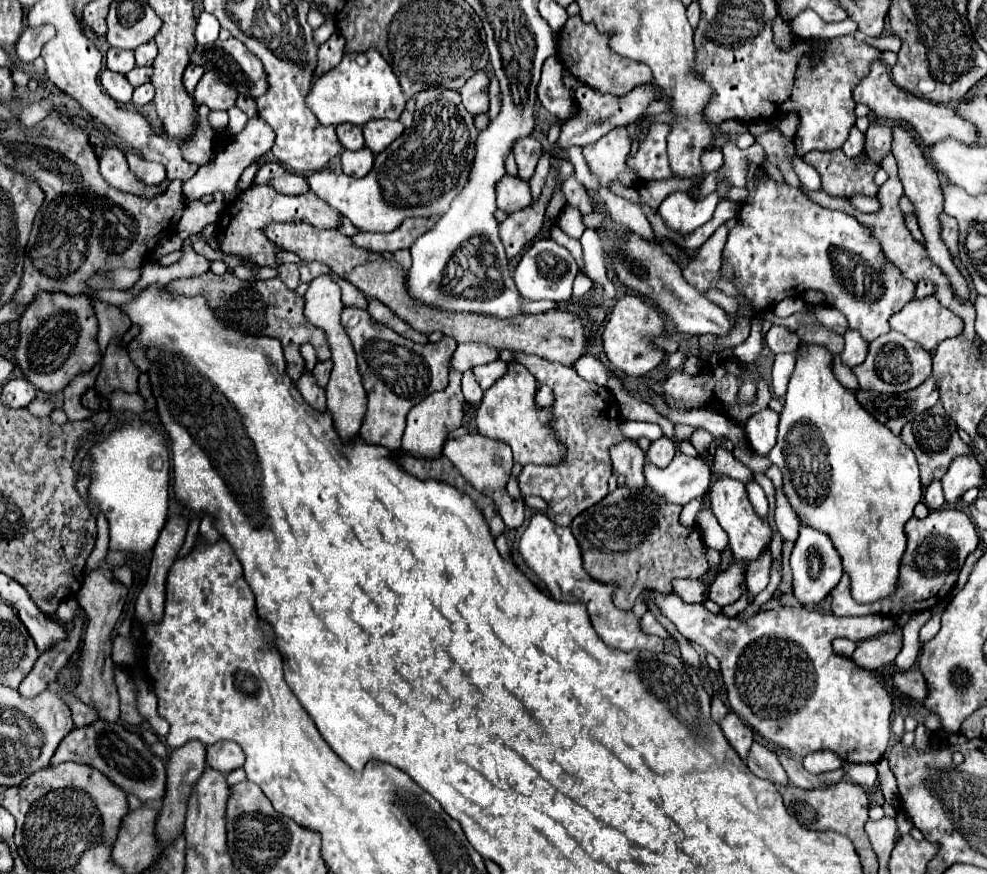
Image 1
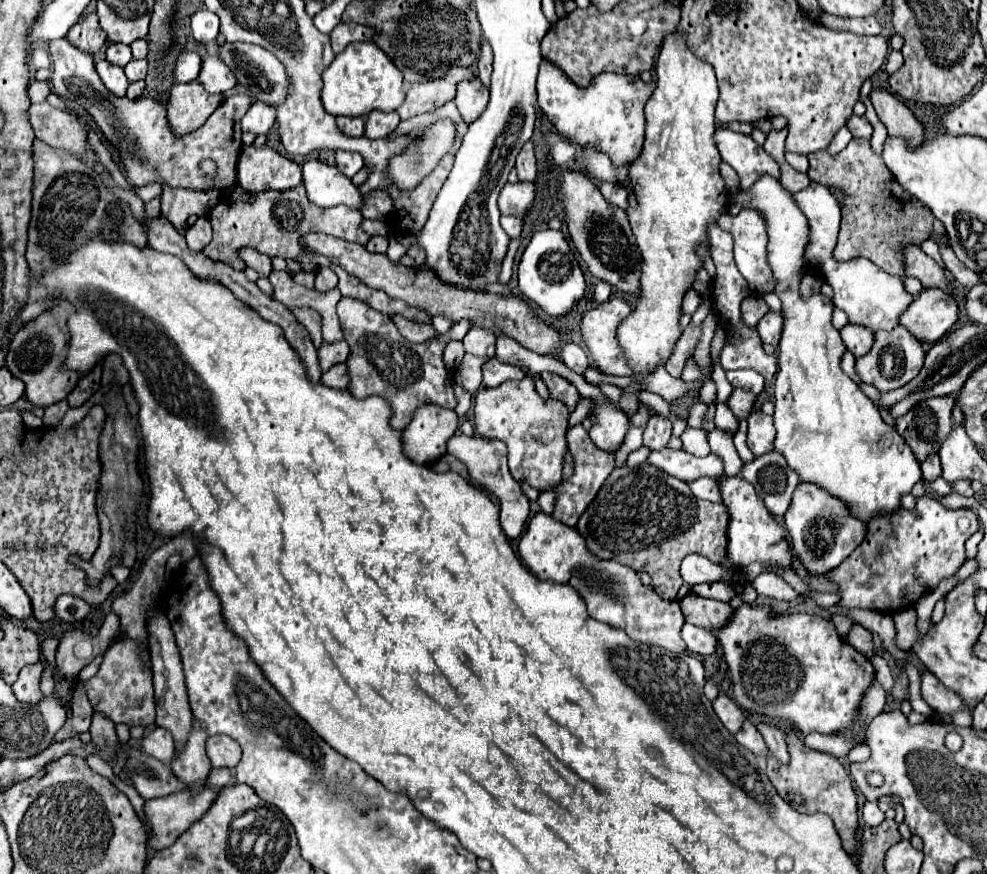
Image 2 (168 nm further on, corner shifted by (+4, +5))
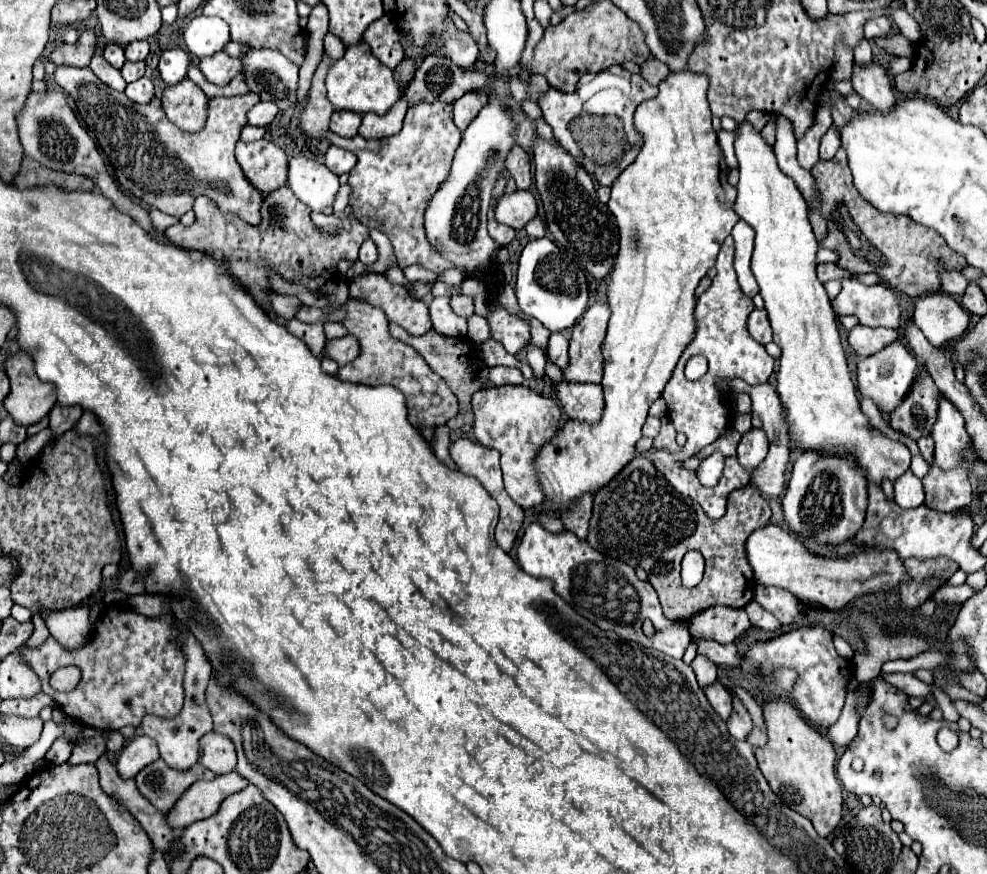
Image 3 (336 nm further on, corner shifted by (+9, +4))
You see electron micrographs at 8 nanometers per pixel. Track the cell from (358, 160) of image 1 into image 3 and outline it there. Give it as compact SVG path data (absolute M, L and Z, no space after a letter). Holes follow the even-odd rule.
M330 145L326 151L326 167L334 173L334 175L342 175L342 173L350 173L350 169L356 165L356 155L348 149Z

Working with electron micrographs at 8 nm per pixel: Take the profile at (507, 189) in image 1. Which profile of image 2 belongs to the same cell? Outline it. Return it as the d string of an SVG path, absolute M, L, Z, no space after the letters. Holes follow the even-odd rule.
M507 182L499 194L501 214L519 216L521 212L525 212L533 204L533 192L535 192L533 182L515 182L515 184Z

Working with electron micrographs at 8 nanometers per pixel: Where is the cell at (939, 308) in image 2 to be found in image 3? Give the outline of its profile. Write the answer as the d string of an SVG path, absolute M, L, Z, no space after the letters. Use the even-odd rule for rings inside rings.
M932 293L918 299L914 323L934 347L944 347L960 339L970 325L970 313L948 293Z

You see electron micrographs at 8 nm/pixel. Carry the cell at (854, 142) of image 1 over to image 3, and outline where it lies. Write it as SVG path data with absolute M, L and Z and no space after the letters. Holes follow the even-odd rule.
M828 129L828 133L822 137L822 143L820 143L820 159L832 159L836 155L836 151L840 149L840 135L836 135L836 129Z

